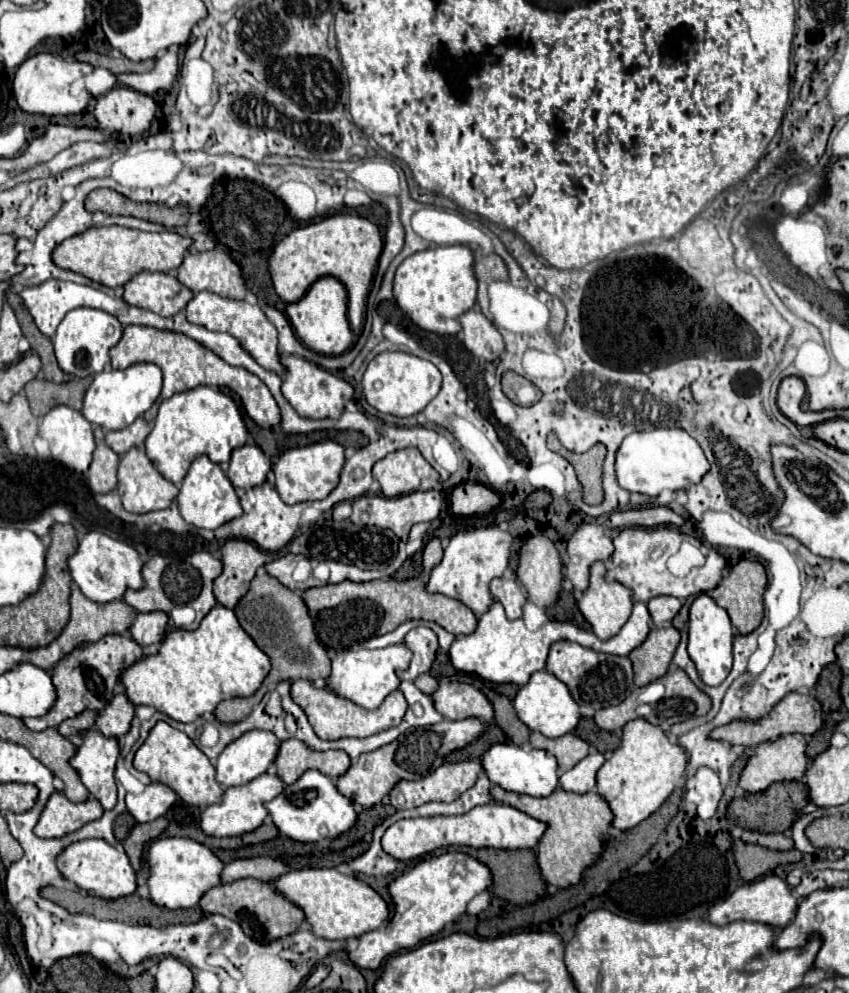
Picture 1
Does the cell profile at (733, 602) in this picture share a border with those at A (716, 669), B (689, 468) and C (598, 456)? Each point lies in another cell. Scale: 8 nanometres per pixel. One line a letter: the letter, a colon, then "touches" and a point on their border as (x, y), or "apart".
A: touches (724, 609)
B: apart
C: apart

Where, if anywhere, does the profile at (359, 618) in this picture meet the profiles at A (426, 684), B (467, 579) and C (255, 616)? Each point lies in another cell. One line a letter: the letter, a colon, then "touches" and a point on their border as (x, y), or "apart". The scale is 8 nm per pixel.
A: apart
B: touches (444, 594)
C: touches (312, 622)

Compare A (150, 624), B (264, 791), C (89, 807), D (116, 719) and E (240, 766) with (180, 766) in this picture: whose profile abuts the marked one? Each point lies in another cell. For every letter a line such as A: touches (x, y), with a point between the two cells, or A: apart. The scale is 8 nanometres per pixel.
A: apart
B: touches (215, 803)
C: apart
D: apart
E: touches (216, 778)

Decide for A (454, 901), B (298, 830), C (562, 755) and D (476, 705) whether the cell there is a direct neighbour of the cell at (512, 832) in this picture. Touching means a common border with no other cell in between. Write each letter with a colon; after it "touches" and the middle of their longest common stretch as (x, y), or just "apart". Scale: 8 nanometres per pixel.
A: touches (436, 853)
B: apart
C: apart
D: apart

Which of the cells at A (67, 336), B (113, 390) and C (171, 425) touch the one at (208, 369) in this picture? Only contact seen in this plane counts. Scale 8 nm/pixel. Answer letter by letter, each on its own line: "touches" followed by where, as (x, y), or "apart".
A: touches (114, 346)
B: touches (144, 361)
C: touches (191, 389)

